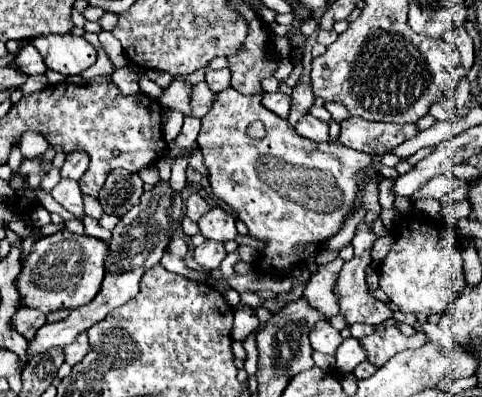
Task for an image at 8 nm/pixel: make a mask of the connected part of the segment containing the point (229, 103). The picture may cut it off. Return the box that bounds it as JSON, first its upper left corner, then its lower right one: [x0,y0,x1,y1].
[199,89,373,275]

